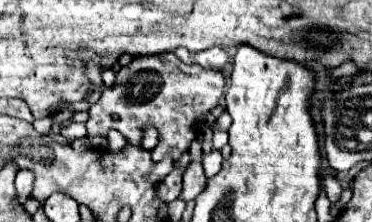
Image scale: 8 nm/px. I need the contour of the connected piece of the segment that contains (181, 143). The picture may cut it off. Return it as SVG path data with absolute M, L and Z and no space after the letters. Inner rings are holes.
M163 56L139 58L143 64L139 72L131 74L127 84L115 84L111 88L105 88L99 102L95 102L89 110L87 132L89 136L107 136L111 128L119 132L133 132L133 120L135 126L141 124L141 120L137 122L137 116L151 116L151 124L159 130L159 144L155 150L151 150L151 156L173 156L176 164L179 156L189 150L189 132L197 132L195 128L199 116L207 114L213 106L219 104L225 90L225 78L219 70L205 70L201 66L193 66L193 74L185 74L173 66L163 66L161 58ZM113 114L117 114L119 120L113 120Z

